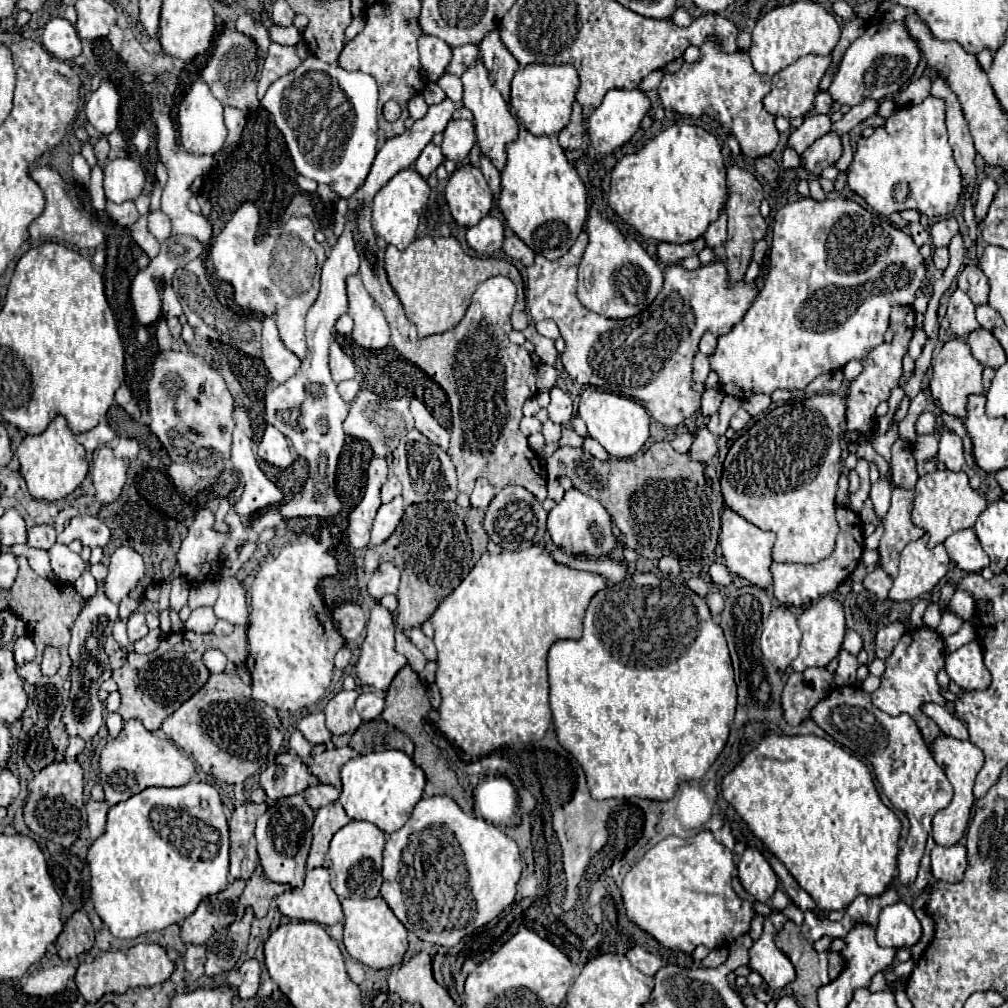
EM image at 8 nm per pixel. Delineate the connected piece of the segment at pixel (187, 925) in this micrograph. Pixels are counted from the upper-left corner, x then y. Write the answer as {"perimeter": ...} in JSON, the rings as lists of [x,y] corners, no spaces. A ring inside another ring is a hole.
{"perimeter":[[[233,880],[223,892],[207,896],[199,908],[183,922],[181,940],[185,944],[205,944],[217,930],[235,920],[235,908],[245,882]]]}

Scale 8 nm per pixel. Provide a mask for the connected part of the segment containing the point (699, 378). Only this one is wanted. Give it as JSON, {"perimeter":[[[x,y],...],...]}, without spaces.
{"perimeter":[[[697,352],[695,362],[693,362],[693,380],[699,382],[699,384],[703,384],[703,380],[707,378],[707,372],[709,372],[709,368],[707,366],[703,368],[703,354]]]}

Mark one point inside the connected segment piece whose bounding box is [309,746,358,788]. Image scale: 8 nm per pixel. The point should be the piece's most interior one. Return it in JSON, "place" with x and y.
{"place":[326,766]}

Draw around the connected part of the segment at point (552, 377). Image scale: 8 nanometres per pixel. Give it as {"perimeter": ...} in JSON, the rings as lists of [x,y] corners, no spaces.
{"perimeter":[[[539,366],[537,368],[537,388],[543,390],[551,390],[555,386],[557,380],[557,370],[553,366]]]}

